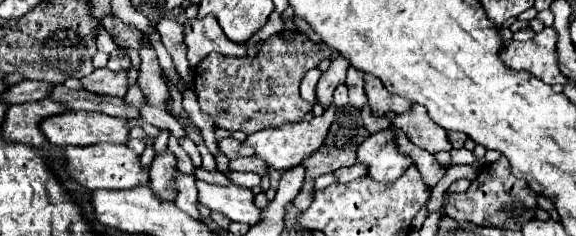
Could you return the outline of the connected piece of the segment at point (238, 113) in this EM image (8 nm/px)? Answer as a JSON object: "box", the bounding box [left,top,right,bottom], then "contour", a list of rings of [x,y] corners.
{"box":[194,30,334,134],"contour":[[[284,30],[270,36],[258,50],[256,58],[232,58],[218,52],[208,54],[194,68],[194,90],[200,108],[214,118],[218,128],[242,130],[246,134],[286,122],[298,122],[302,116],[312,112],[312,104],[302,100],[298,86],[304,74],[330,58],[332,52],[334,50],[326,44],[316,44],[298,30]]]}

